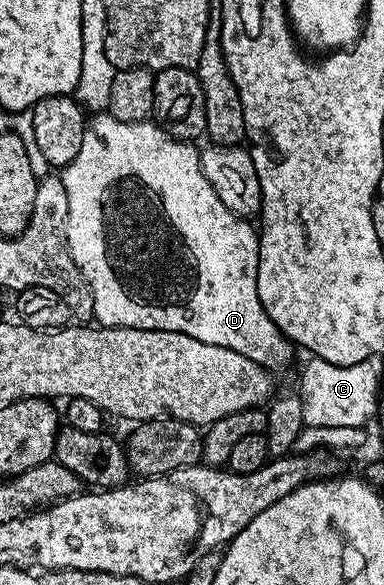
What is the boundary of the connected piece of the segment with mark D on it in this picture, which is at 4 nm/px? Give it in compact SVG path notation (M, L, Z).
M110 114L103 115L96 116L93 120L91 117L87 121L82 134L82 150L78 150L78 154L62 170L68 203L68 253L74 258L78 270L84 276L84 283L92 294L95 323L105 328L141 328L190 334L190 338L198 338L198 342L238 350L238 354L246 354L246 358L269 370L275 369L275 364L286 363L294 351L293 345L274 326L258 298L260 241L257 229L253 225L251 228L248 225L251 223L245 217L235 216L230 210L226 210L226 206L222 206L222 198L214 194L214 186L210 186L206 174L202 174L200 169L200 148L187 140L176 140L156 122L119 120Z

